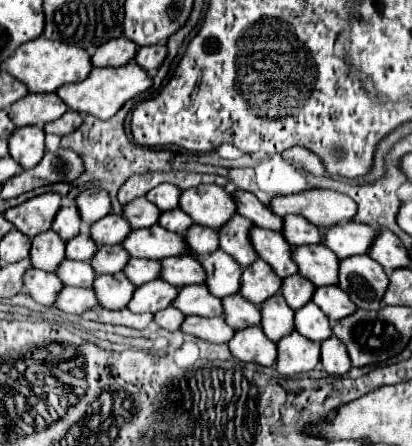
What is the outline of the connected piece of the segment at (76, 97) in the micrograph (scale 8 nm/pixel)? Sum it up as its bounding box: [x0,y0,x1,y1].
[56,62,152,120]

